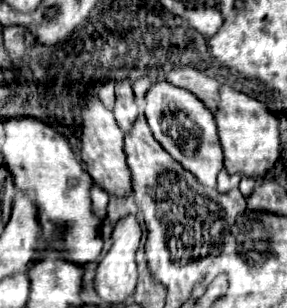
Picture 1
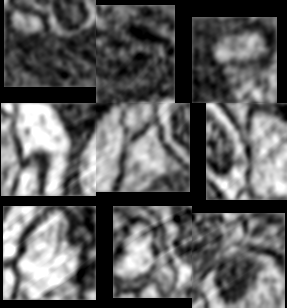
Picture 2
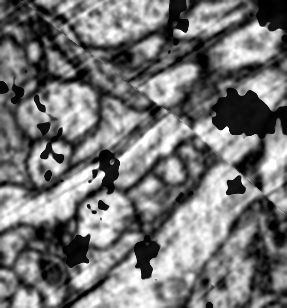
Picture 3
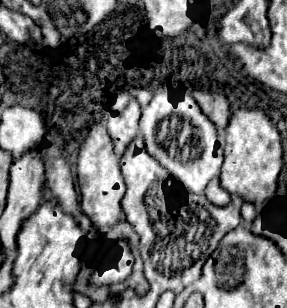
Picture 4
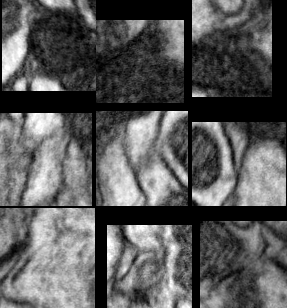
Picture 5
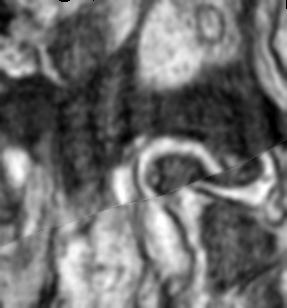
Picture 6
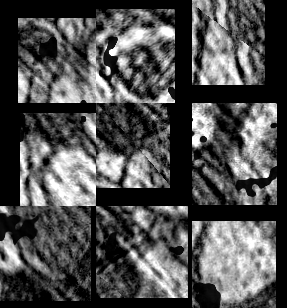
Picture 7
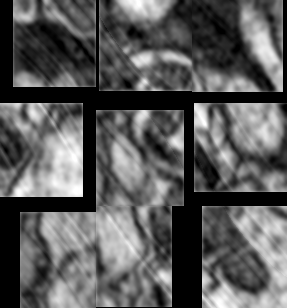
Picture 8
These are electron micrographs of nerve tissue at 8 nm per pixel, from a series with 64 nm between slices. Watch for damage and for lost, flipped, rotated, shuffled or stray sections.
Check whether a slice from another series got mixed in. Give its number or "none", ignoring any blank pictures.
3

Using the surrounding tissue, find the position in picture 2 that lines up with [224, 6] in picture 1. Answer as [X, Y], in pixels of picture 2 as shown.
[235, 37]

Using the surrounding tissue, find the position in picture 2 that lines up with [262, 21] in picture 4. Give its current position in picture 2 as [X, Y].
[271, 47]

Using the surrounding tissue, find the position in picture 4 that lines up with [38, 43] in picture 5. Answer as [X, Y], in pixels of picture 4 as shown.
[8, 75]

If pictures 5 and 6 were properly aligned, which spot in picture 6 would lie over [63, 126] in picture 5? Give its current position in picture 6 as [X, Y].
[43, 176]

